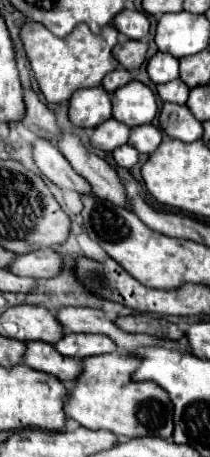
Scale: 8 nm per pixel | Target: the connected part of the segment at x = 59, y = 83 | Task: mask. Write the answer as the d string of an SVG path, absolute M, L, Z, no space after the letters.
M24 23L24 27L20 29L20 41L24 45L26 57L48 103L68 101L70 95L82 87L98 87L104 75L118 67L118 61L112 57L112 47L116 45L116 39L118 31L114 29L114 25L106 25L104 31L94 35L84 23L80 23L64 39L52 35L42 23Z

